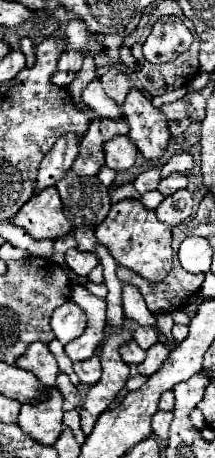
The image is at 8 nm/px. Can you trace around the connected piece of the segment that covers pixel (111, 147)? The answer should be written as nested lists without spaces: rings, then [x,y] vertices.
[[[115,135],[105,141],[105,165],[117,171],[125,171],[135,163],[137,149],[127,135]]]

